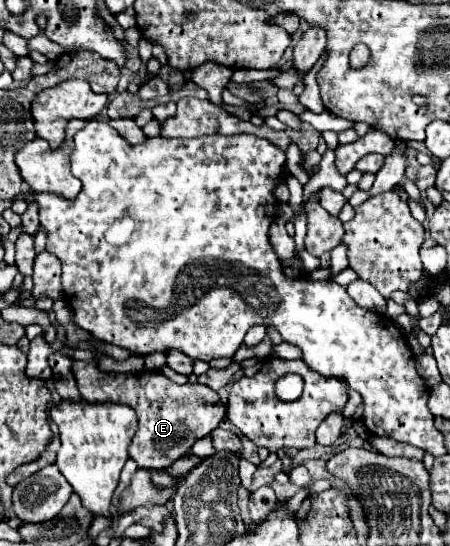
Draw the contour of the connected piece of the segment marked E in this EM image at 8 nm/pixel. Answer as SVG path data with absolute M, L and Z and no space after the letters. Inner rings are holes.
M77 361L73 373L79 393L87 403L123 403L137 413L139 429L129 447L129 457L143 469L169 467L181 455L189 453L191 445L209 435L225 417L225 405L213 389L207 389L207 385L201 383L177 385L161 371L105 373L93 363Z

